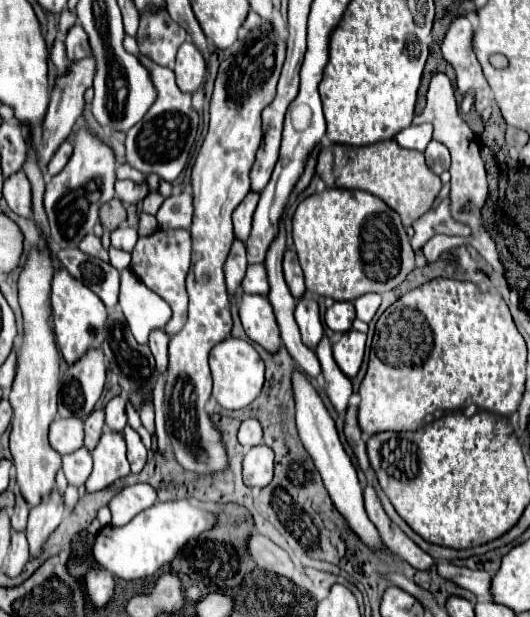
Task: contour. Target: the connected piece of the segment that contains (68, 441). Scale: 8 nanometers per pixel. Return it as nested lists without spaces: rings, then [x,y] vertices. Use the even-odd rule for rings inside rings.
[[[56,419],[50,427],[50,445],[68,455],[84,445],[84,421],[82,419]]]

